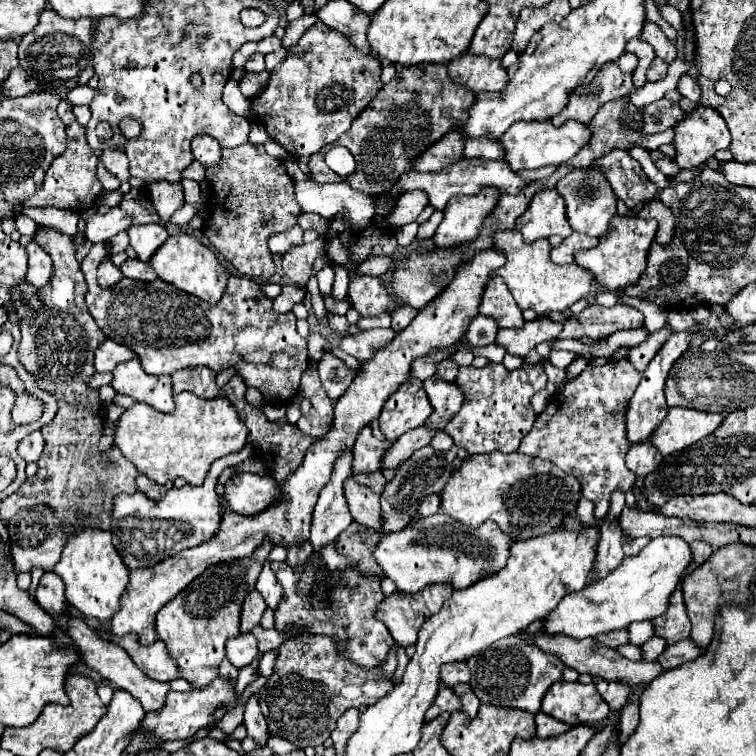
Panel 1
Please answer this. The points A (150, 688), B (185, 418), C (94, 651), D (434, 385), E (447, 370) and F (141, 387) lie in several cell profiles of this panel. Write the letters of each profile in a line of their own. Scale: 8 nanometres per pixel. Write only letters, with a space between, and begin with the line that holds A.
A C
B
D
E
F

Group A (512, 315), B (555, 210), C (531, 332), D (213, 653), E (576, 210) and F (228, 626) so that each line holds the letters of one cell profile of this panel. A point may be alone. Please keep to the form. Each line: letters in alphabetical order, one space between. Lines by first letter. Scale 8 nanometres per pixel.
A
B
C
D F
E

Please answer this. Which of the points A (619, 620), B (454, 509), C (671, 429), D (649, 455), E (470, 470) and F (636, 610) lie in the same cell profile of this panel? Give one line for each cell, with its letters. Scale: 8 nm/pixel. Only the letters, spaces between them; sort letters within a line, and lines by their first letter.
A F
B E
C
D

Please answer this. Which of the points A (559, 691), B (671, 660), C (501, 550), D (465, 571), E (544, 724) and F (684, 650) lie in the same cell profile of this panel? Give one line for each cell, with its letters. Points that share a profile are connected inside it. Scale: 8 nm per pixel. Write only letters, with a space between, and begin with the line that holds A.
A
B F
C D
E

